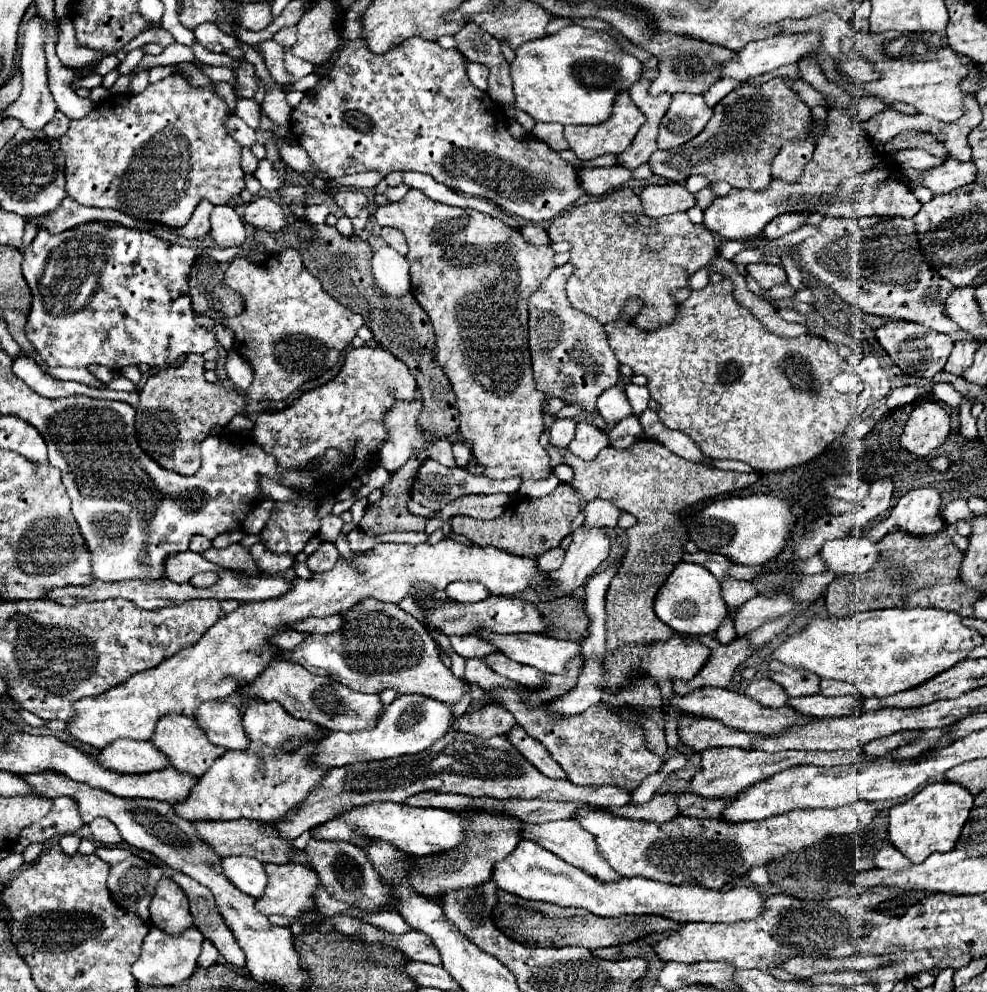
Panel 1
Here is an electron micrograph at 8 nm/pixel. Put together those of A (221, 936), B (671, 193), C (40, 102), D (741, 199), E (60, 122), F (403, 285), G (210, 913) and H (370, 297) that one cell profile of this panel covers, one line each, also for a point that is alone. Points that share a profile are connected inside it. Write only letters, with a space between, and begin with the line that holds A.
A G
B
C
D
E
F
H

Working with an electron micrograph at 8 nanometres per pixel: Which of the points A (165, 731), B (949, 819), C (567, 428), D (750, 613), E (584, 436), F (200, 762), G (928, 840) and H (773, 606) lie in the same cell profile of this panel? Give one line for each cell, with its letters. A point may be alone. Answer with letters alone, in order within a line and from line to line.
A F
B G
C
D H
E

